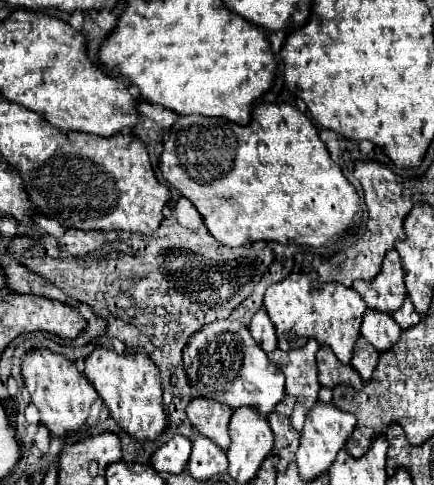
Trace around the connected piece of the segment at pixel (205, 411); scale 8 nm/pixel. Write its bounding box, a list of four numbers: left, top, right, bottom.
[186,397,232,451]

